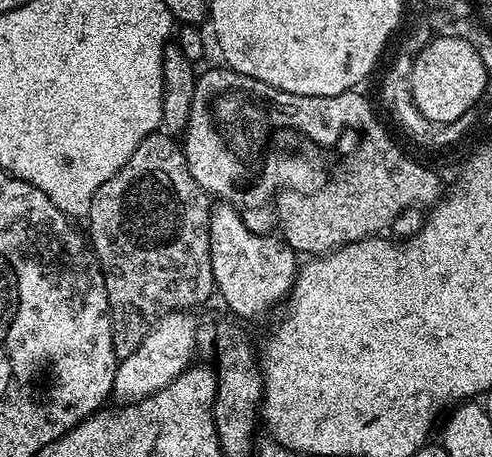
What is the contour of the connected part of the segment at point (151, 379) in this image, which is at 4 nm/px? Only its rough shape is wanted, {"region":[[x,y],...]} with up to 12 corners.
{"region":[[165,313],[116,364],[114,400],[169,387],[192,364],[199,321]]}

